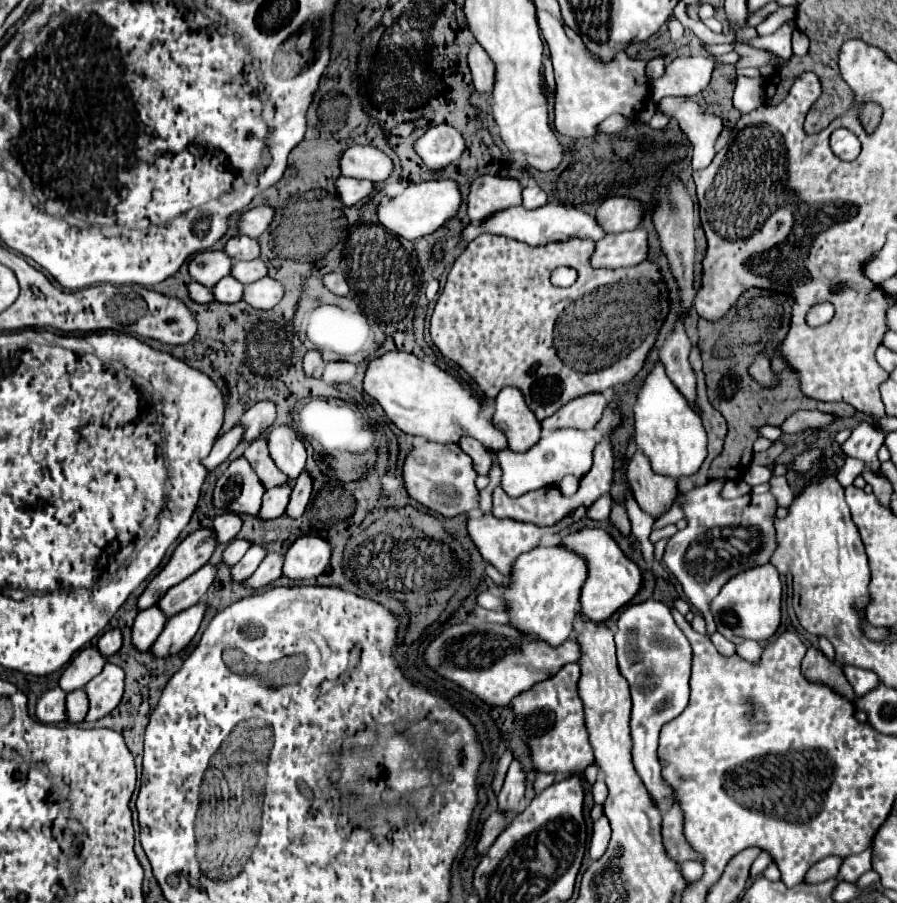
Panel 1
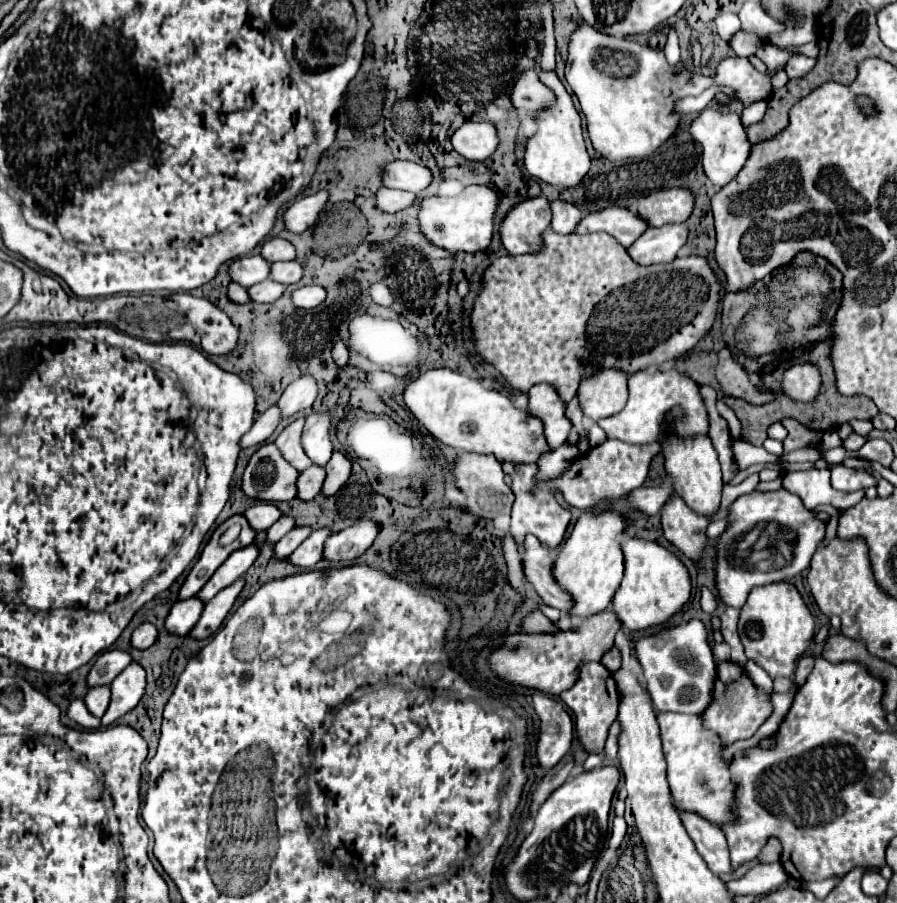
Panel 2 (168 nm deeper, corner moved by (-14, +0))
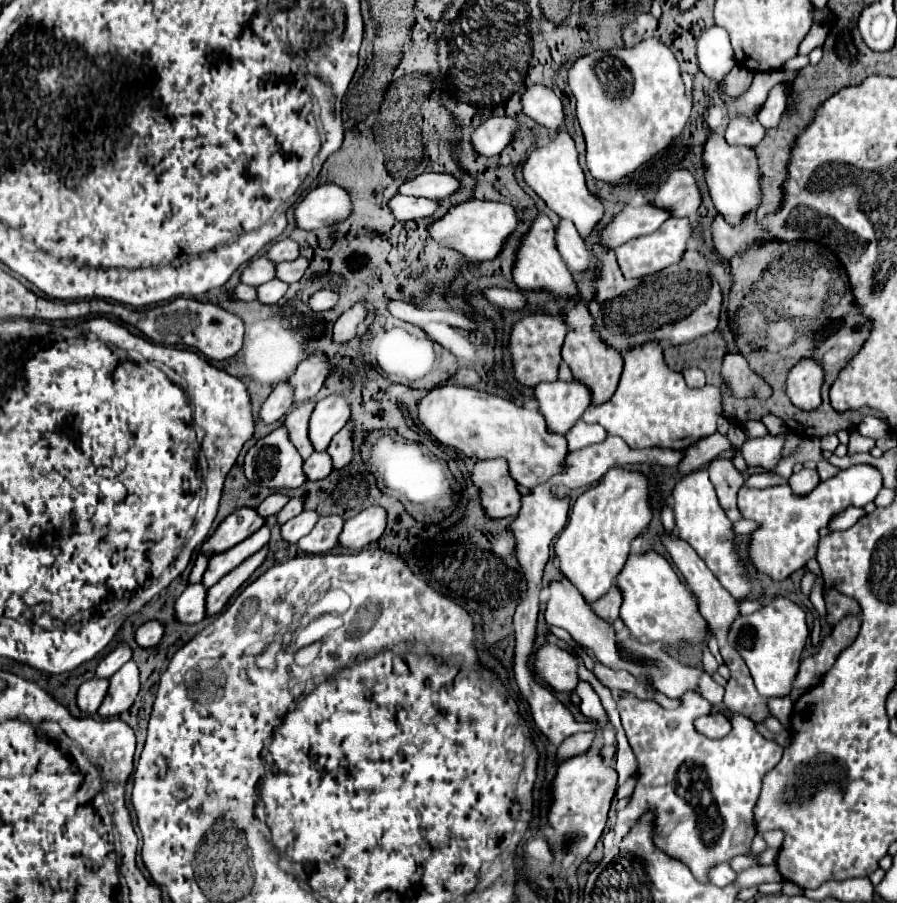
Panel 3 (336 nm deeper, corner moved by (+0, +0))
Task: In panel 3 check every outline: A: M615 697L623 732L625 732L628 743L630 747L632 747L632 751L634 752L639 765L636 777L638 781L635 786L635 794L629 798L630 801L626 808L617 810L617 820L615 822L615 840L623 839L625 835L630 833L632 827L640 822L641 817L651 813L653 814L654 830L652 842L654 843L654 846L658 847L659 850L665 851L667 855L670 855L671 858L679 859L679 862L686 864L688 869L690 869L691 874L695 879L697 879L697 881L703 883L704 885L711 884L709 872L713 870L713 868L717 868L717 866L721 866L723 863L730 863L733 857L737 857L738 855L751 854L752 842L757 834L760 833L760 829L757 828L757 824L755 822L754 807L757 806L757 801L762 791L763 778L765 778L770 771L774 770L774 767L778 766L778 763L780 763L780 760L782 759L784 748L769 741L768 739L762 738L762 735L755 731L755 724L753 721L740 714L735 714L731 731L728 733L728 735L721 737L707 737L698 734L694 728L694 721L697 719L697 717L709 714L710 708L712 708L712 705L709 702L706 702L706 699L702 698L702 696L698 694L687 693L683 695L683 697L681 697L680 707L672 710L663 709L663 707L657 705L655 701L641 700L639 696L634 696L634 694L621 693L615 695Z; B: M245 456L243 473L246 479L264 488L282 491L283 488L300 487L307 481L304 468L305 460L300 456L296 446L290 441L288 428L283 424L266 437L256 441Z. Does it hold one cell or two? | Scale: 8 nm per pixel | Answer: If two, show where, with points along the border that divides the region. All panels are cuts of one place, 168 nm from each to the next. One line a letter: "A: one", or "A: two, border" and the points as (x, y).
A: one
B: one

